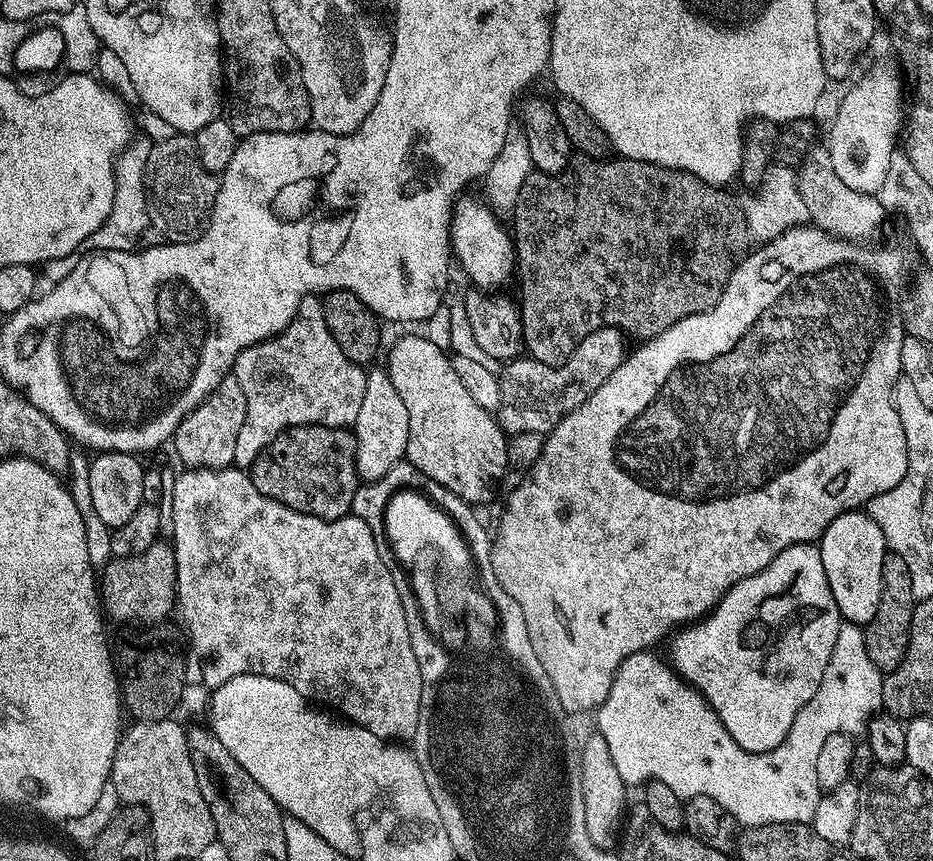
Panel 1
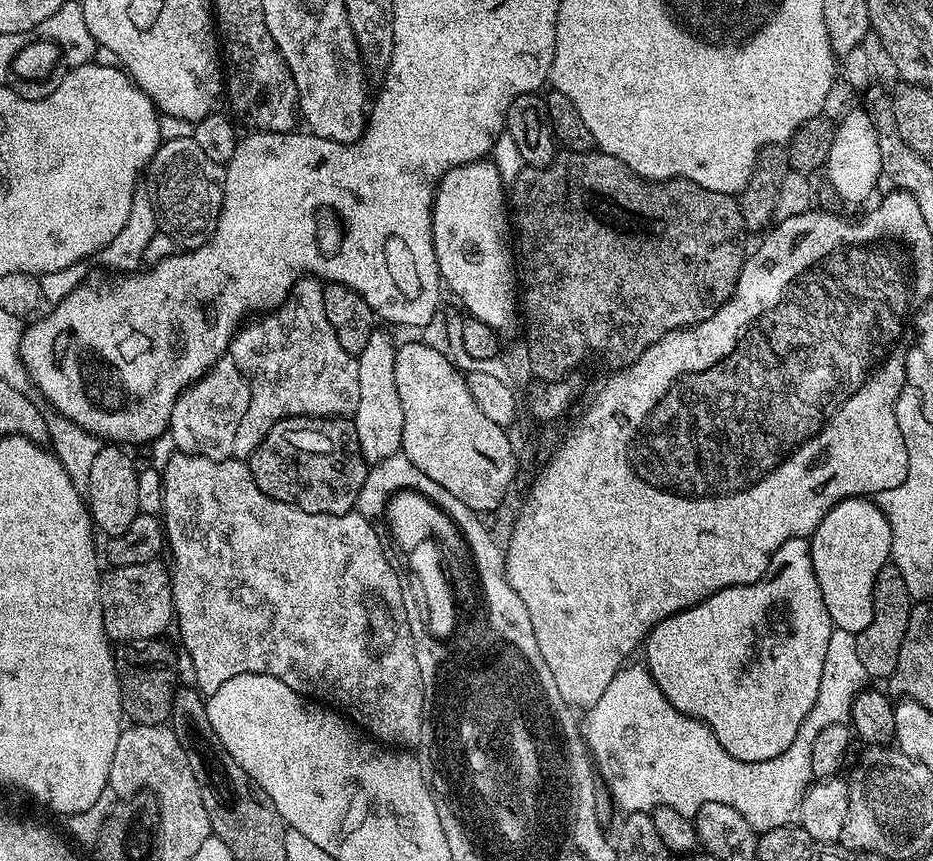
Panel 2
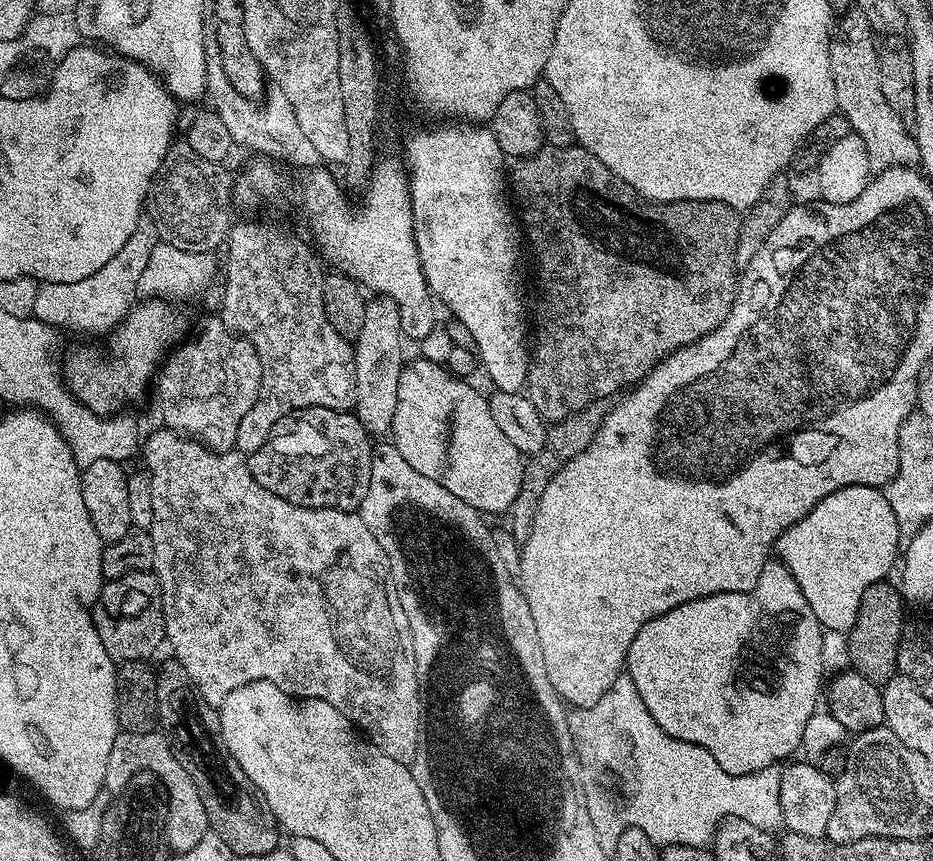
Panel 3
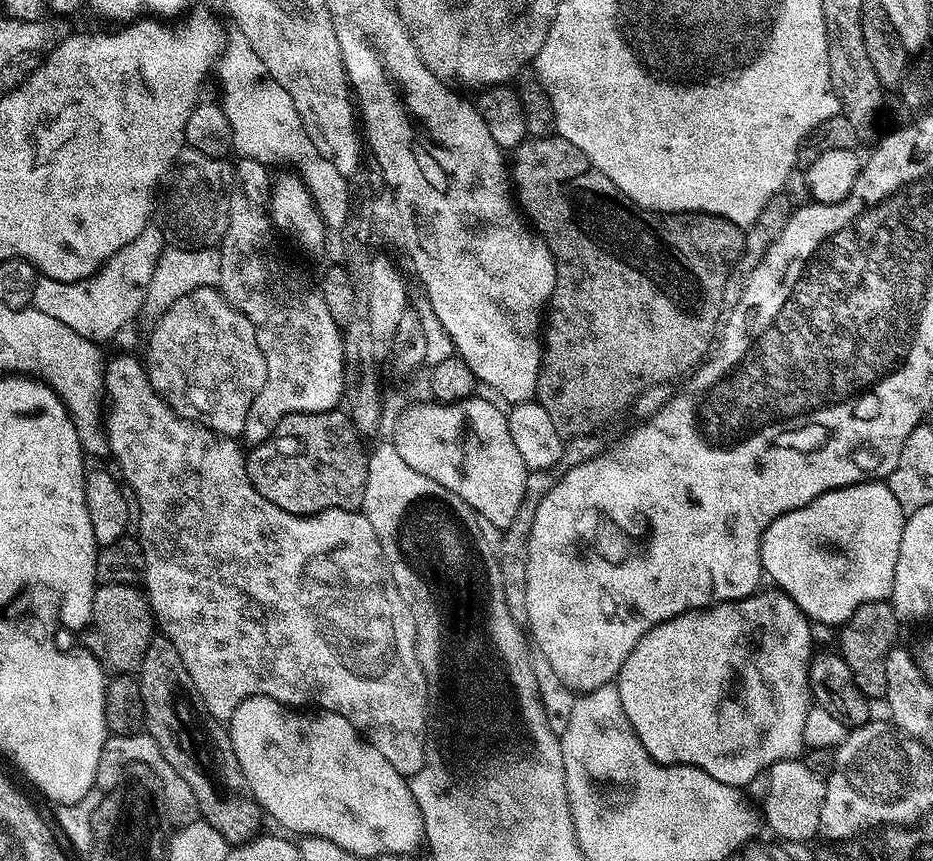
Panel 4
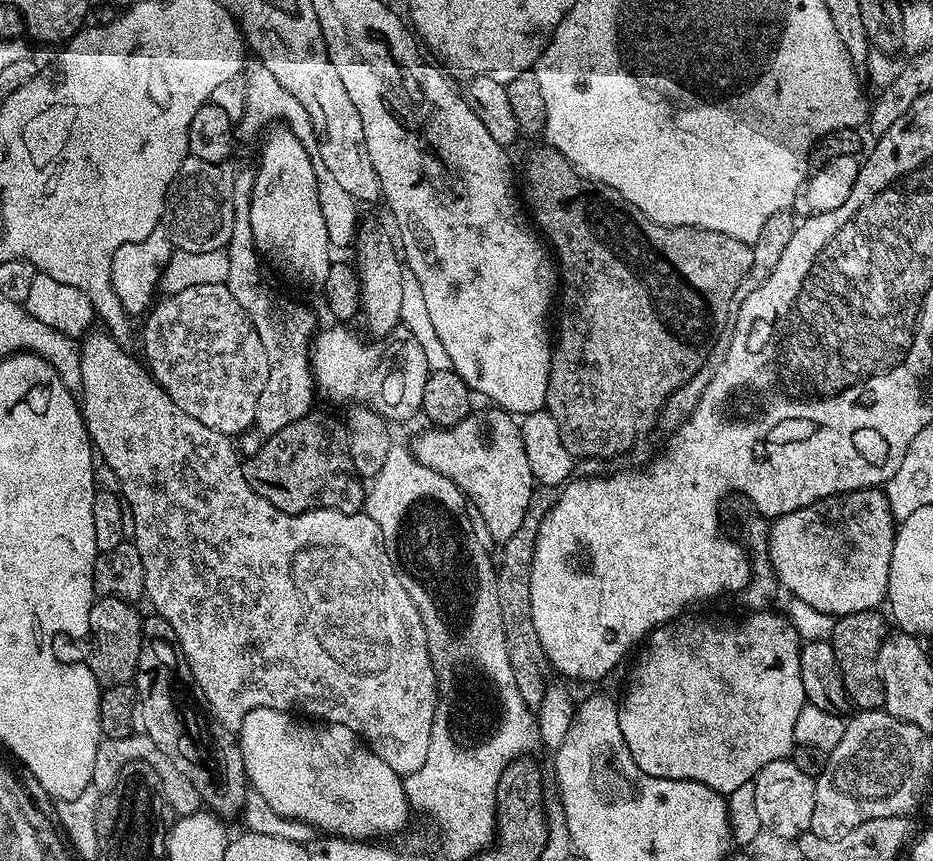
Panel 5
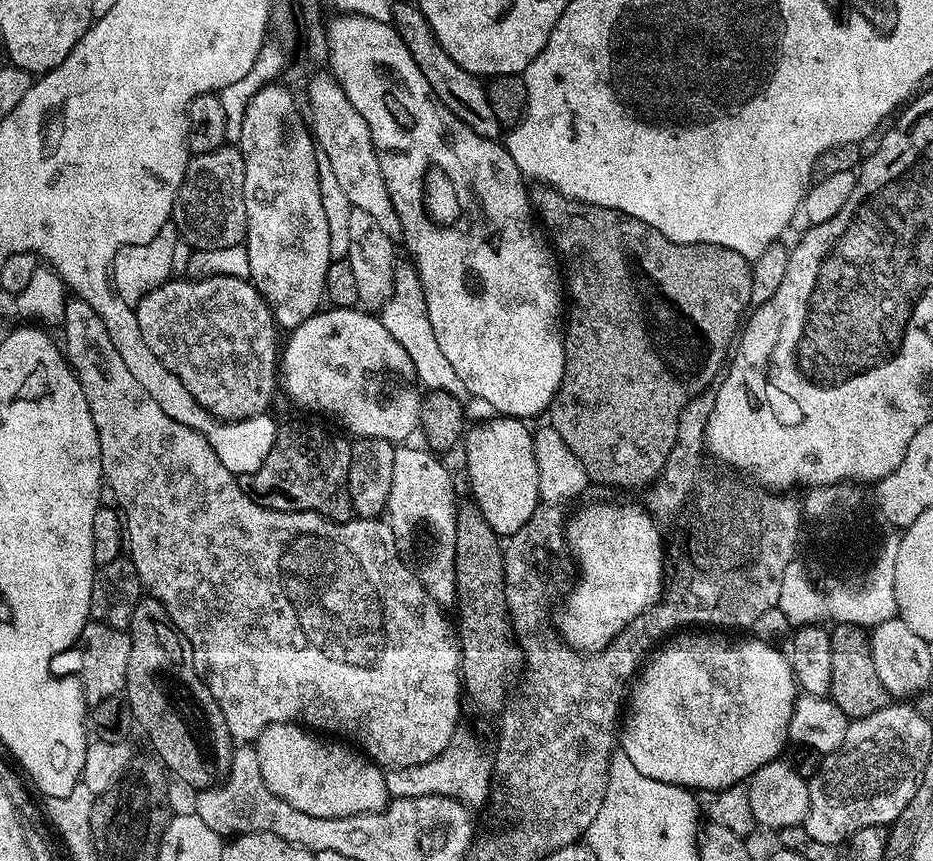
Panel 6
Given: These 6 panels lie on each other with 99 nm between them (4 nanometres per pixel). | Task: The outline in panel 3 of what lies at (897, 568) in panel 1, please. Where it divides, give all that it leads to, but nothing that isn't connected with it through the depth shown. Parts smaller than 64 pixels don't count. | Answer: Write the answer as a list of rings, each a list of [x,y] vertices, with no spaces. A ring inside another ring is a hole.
[[[882,579],[866,590],[862,595],[857,620],[846,633],[850,646],[848,659],[851,671],[862,674],[862,678],[870,678],[870,682],[877,686],[890,682],[890,678],[897,675],[896,659],[906,623],[906,601],[901,596],[899,587],[895,583],[888,583],[887,579]]]

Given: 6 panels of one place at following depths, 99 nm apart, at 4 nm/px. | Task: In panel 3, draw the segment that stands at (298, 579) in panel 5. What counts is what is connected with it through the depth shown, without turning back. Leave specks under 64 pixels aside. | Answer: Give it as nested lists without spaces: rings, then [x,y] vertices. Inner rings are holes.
[[[167,426],[161,427],[161,429],[161,432],[154,433],[149,440],[147,437],[142,444],[142,457],[144,456],[144,464],[148,467],[148,500],[152,503],[152,528],[150,527],[150,535],[154,542],[154,562],[152,563],[151,571],[156,573],[156,580],[160,583],[160,589],[162,590],[164,634],[167,647],[172,647],[172,652],[176,655],[173,656],[175,663],[182,665],[186,670],[186,674],[190,674],[190,682],[196,687],[198,695],[207,704],[218,706],[222,702],[226,702],[226,698],[230,694],[234,694],[234,690],[238,690],[238,686],[246,686],[250,682],[265,680],[274,686],[278,686],[291,696],[306,700],[325,700],[330,702],[330,706],[334,706],[334,710],[338,710],[347,720],[351,720],[371,744],[378,746],[378,750],[382,750],[382,754],[390,754],[390,758],[394,758],[394,762],[411,765],[420,749],[420,737],[424,731],[424,702],[420,694],[418,672],[415,669],[414,649],[410,638],[410,622],[406,622],[406,610],[402,610],[402,602],[398,598],[396,583],[390,570],[390,558],[386,558],[386,550],[382,550],[380,540],[374,538],[374,534],[370,534],[369,528],[366,527],[366,522],[362,522],[362,518],[356,512],[339,512],[333,508],[303,508],[302,506],[294,506],[290,502],[278,498],[278,494],[270,494],[270,490],[262,490],[262,486],[258,486],[258,482],[254,482],[254,474],[250,474],[248,461],[241,453],[235,450],[214,452],[212,449],[207,448],[206,445],[197,442],[197,440],[189,440],[188,437],[181,436],[179,432],[174,432]]]

